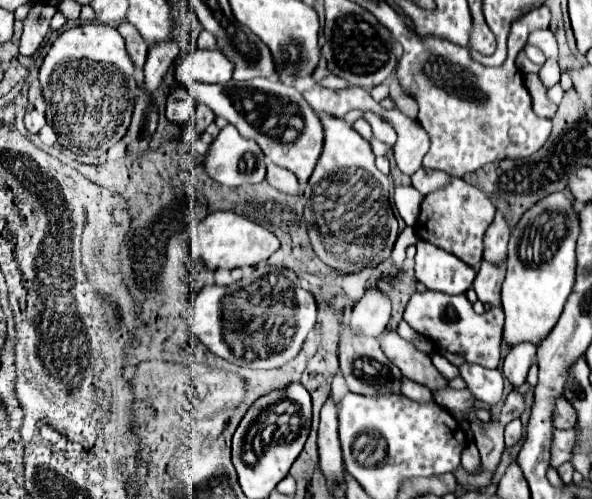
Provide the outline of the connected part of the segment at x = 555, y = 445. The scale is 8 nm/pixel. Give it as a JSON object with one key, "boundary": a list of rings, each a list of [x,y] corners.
{"boundary":[[[556,431],[554,439],[552,439],[552,467],[556,469],[560,463],[570,461],[572,457],[572,447],[576,445],[576,431],[564,433],[564,431]]]}

